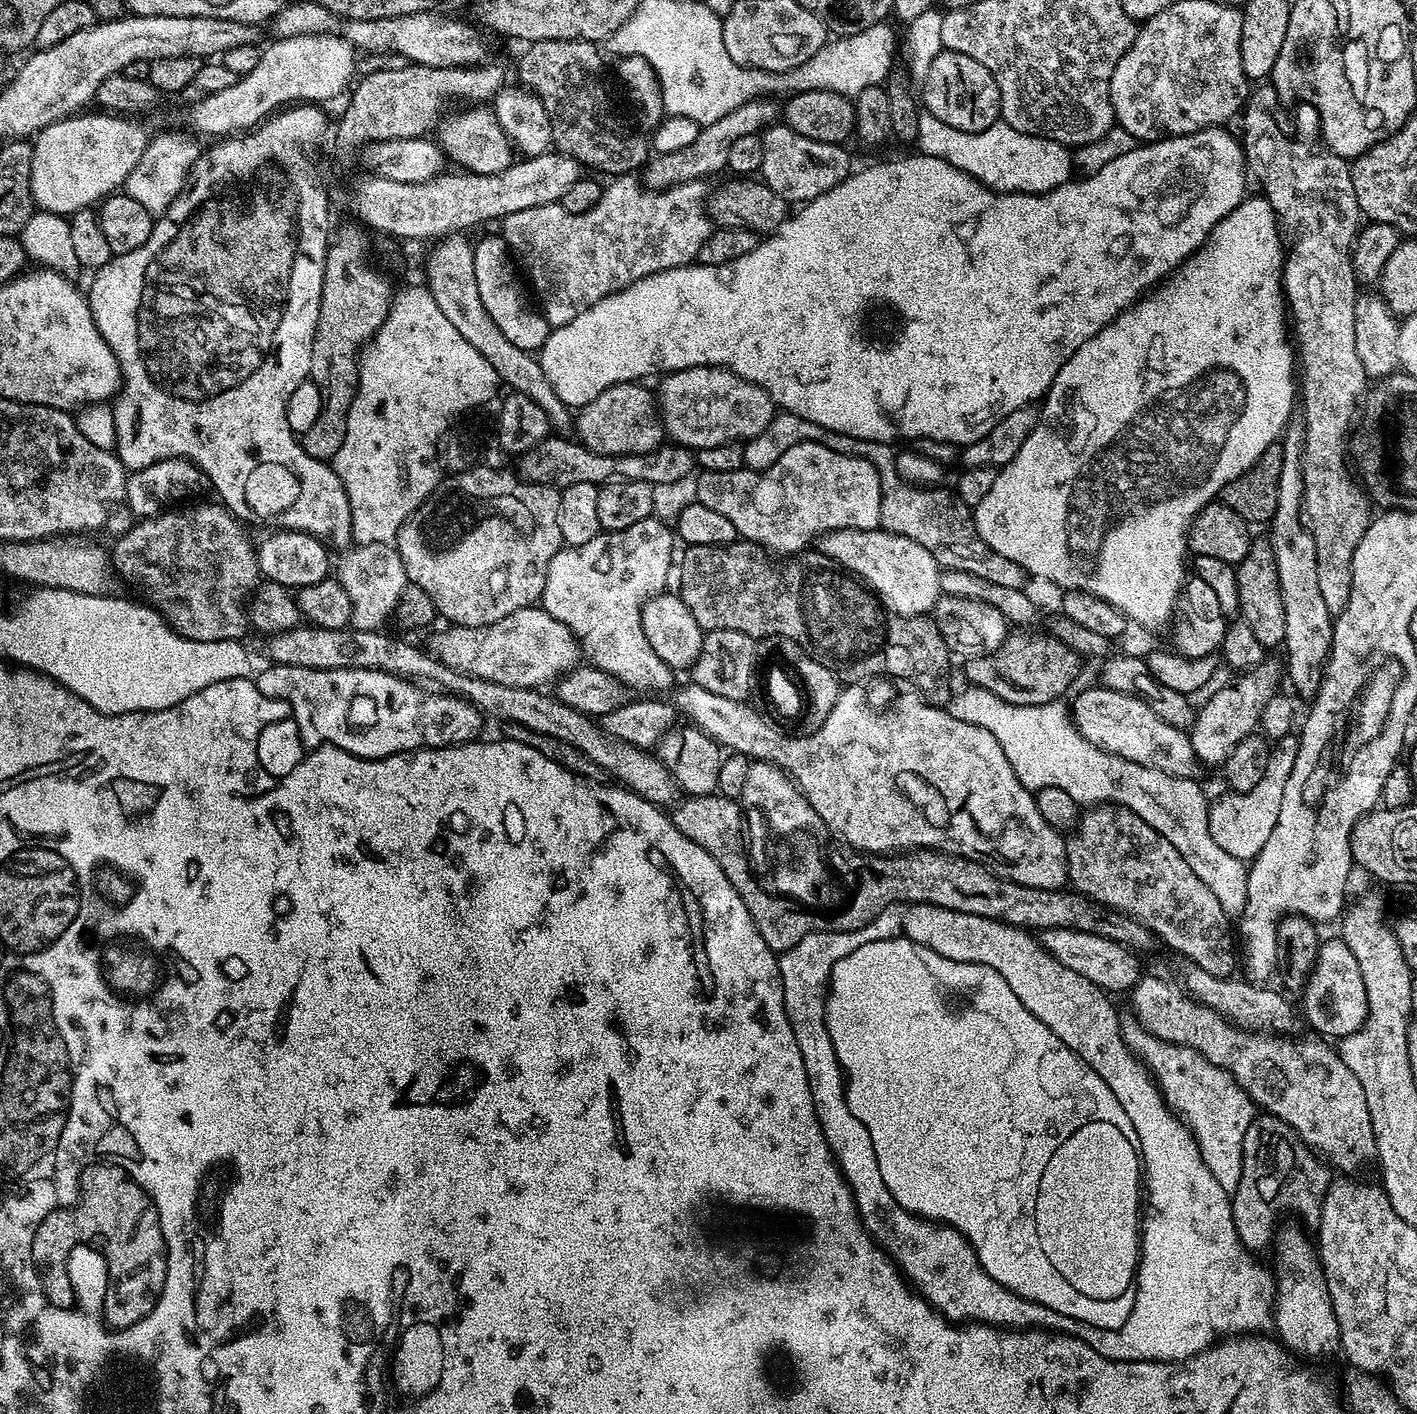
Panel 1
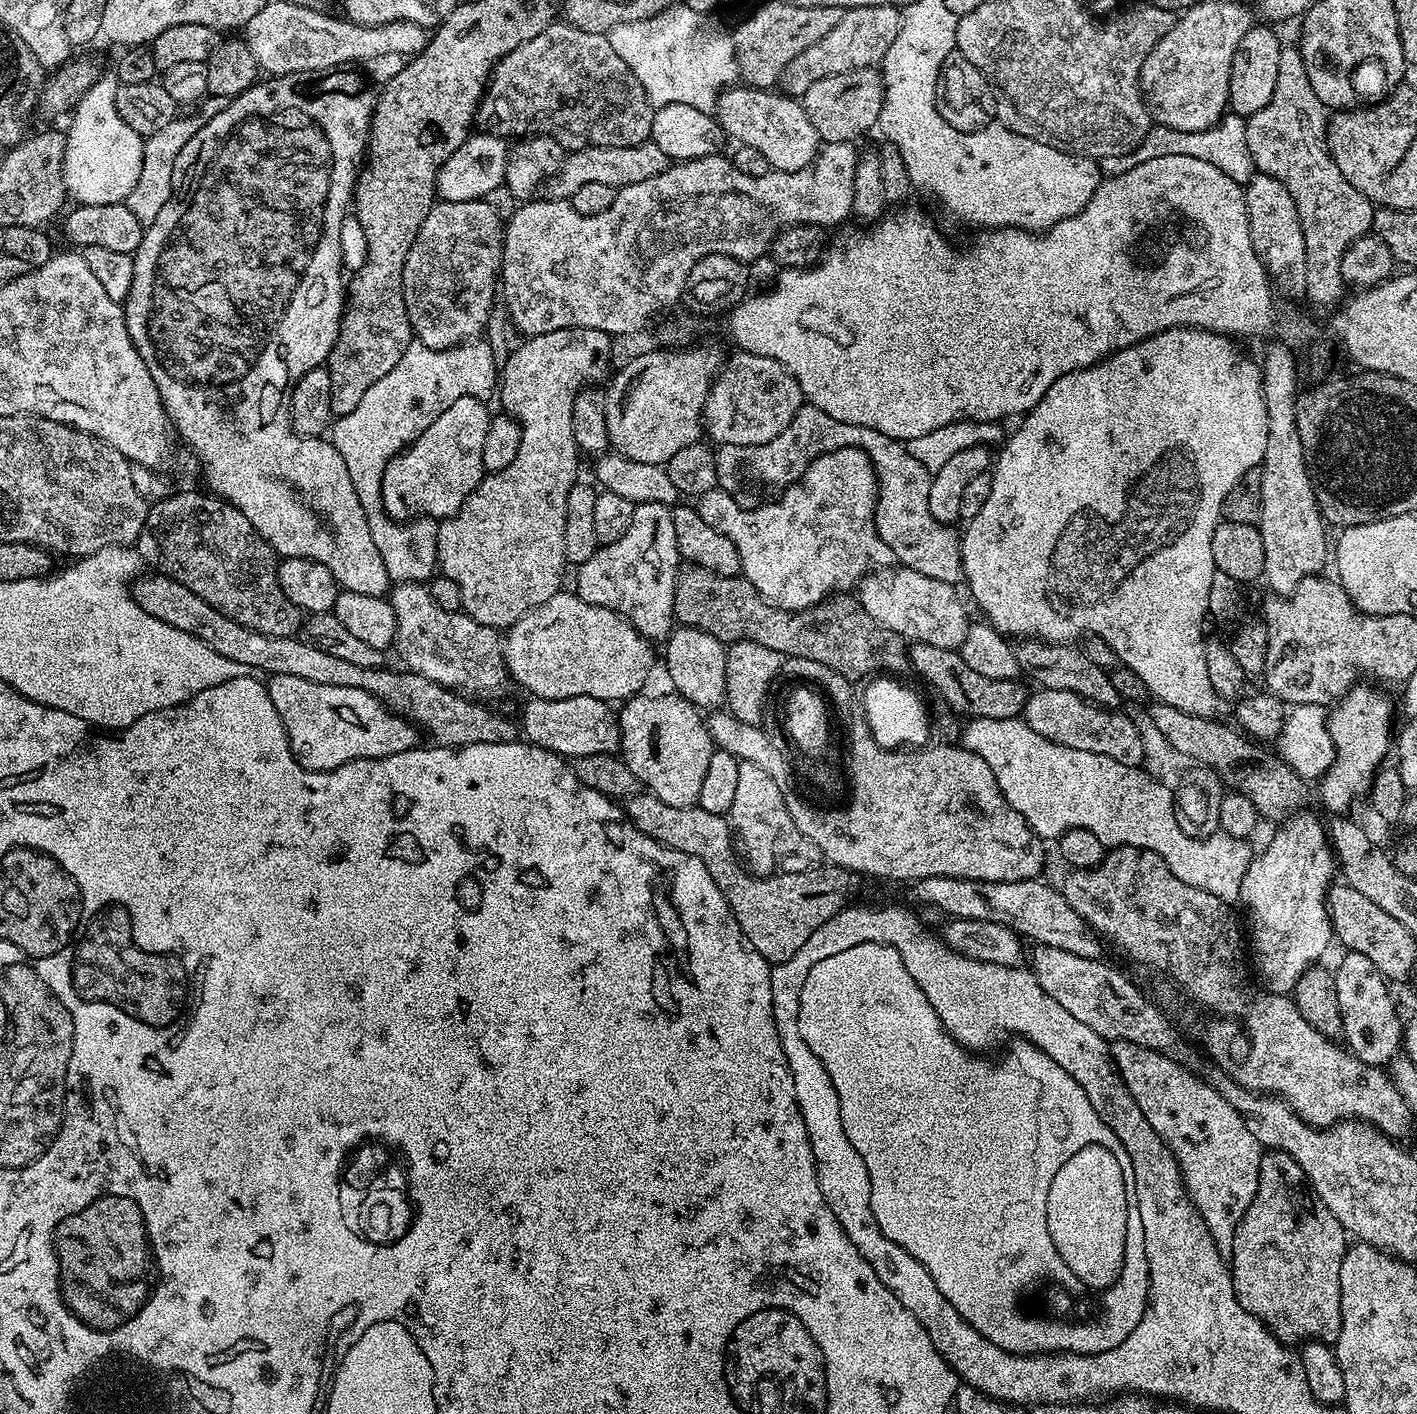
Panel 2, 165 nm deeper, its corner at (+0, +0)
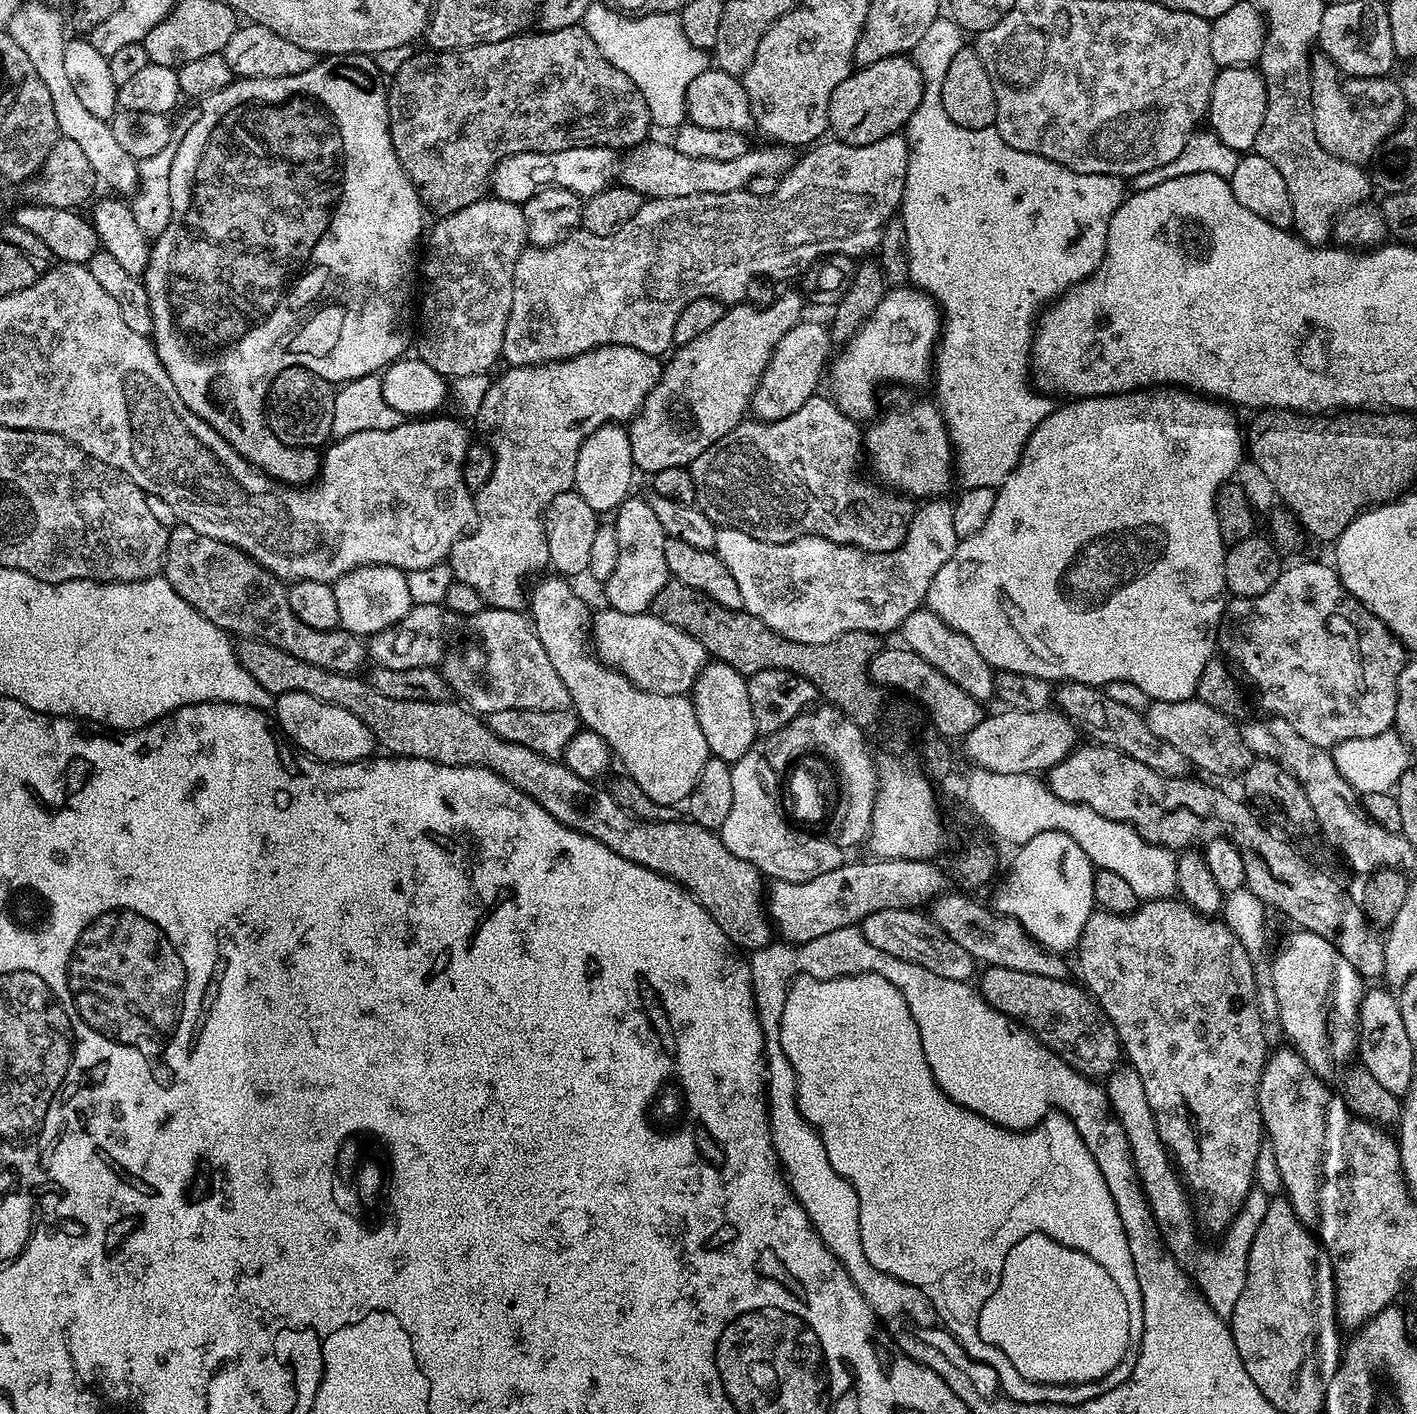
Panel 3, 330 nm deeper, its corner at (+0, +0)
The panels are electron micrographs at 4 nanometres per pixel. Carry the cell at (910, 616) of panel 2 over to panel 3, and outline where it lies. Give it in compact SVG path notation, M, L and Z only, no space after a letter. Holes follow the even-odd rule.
M924 606L917 608L914 614L910 614L910 618L906 618L902 635L904 635L903 643L907 647L918 653L926 662L930 662L930 666L946 674L950 682L962 686L962 690L966 690L966 694L970 694L975 700L988 702L988 699L991 701L995 697L994 669L986 662L986 658L982 658L982 654L978 654L978 650L974 650L974 642L970 642L970 638L966 638L961 632L956 632L949 624L942 622L938 614L929 612Z

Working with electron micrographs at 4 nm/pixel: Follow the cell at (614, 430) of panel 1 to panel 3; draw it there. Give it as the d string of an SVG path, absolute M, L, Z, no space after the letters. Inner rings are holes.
M797 292L782 293L769 308L755 308L754 305L748 304L749 302L731 305L710 330L706 330L688 344L679 345L667 357L669 360L664 364L660 380L644 399L640 411L627 425L632 463L639 471L641 468L648 474L655 474L670 467L690 466L696 461L698 454L702 454L702 450L714 446L718 438L730 434L730 430L744 423L750 412L754 390L778 342L786 334L786 330L799 324L805 315L805 297Z

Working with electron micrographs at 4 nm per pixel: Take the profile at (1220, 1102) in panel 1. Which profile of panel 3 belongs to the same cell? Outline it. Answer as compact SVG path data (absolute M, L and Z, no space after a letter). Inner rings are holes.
M1118 1066L1106 1078L1106 1091L1108 1101L1112 1104L1112 1114L1118 1118L1126 1134L1126 1142L1132 1151L1132 1164L1136 1167L1136 1178L1144 1189L1144 1196L1148 1200L1152 1217L1156 1220L1156 1229L1160 1232L1164 1247L1177 1264L1187 1265L1191 1269L1197 1289L1214 1312L1225 1318L1231 1317L1234 1306L1238 1306L1238 1298L1246 1286L1250 1246L1254 1242L1254 1234L1258 1234L1258 1226L1262 1226L1262 1218L1266 1218L1269 1193L1264 1193L1260 1186L1253 1187L1242 1207L1236 1211L1235 1218L1229 1222L1219 1237L1220 1245L1213 1252L1199 1248L1196 1245L1198 1224L1194 1219L1193 1201L1186 1191L1186 1185L1181 1180L1179 1171L1170 1159L1168 1149L1160 1141L1156 1120L1152 1117L1152 1111L1146 1102L1146 1090L1142 1086L1142 1078L1138 1078L1138 1074L1131 1066Z

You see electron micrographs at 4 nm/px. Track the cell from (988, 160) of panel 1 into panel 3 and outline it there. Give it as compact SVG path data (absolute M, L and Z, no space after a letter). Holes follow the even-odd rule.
M942 14L926 29L926 34L922 34L922 38L918 42L918 46L912 49L910 53L910 59L916 63L918 70L922 74L924 79L924 89L922 90L922 102L918 106L918 110L914 110L914 114L908 120L906 125L906 139L908 142L908 165L906 166L906 186L904 187L904 197L900 203L900 210L898 218L906 226L906 242L908 243L908 257L910 258L910 280L915 287L920 291L928 293L933 300L936 301L936 307L939 308L942 317L942 327L940 329L940 338L938 341L938 347L934 353L934 380L936 376L936 392L940 395L938 399L938 407L944 417L944 425L948 427L948 436L952 440L952 446L954 449L954 472L958 477L959 483L964 488L973 488L974 486L990 486L991 488L998 489L1006 482L1006 478L1010 478L1010 474L1018 466L1020 461L1020 455L1024 453L1024 447L1026 442L1030 438L1030 434L1035 430L1040 423L1043 422L1048 415L1051 414L1054 401L1051 400L1051 395L1045 394L1043 391L1035 392L1032 389L1033 381L1030 379L1030 361L1032 359L1032 337L1035 333L1038 323L1038 317L1043 313L1044 309L1049 307L1050 302L1055 302L1064 295L1068 289L1072 288L1076 284L1080 284L1086 279L1087 276L1093 276L1098 270L1098 266L1102 262L1102 258L1106 254L1106 234L1110 230L1110 218L1114 218L1114 210L1118 210L1118 206L1123 202L1126 195L1126 184L1119 176L1111 176L1110 174L1082 174L1081 172L1075 172L1070 170L1066 166L1062 166L1058 162L1054 162L1050 158L1042 158L1038 154L1030 154L1029 152L1023 152L1022 150L1014 150L1014 146L1010 146L1006 142L1002 142L1002 134L998 134L995 127L991 128L963 128L958 126L950 117L946 114L946 106L942 106L942 82L944 81L944 75L946 70L950 70L950 58L954 58L954 54L958 54L958 50L962 50L966 47L966 34L963 32L953 20L947 15Z

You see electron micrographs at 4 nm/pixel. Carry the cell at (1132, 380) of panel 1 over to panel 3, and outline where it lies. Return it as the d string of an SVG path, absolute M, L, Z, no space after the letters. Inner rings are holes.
M1153 386L1151 388L1142 388L1135 392L1123 392L1113 396L1086 396L1083 398L1072 398L1067 401L1069 404L1053 407L1053 410L1047 418L1043 420L1038 427L1030 434L1030 438L1024 447L1024 453L1020 455L1020 461L1016 469L1006 478L1002 487L996 489L994 498L994 511L990 518L978 534L957 543L954 554L950 554L950 562L934 574L930 582L930 590L926 607L929 612L938 614L942 622L946 622L956 632L961 632L970 642L974 642L974 650L986 658L986 662L996 672L1013 672L1014 674L1030 674L1034 678L1042 678L1049 682L1067 682L1073 680L1079 684L1095 684L1103 686L1110 682L1134 682L1140 692L1147 694L1149 701L1165 700L1166 702L1178 702L1179 700L1191 700L1195 697L1198 678L1202 678L1202 669L1206 667L1206 662L1210 662L1218 652L1218 633L1220 631L1220 621L1224 618L1223 599L1216 600L1220 595L1225 595L1224 586L1224 553L1226 545L1222 534L1218 530L1218 514L1216 513L1216 495L1223 484L1229 483L1236 472L1236 467L1240 464L1240 459L1246 456L1246 440L1242 435L1242 424L1236 421L1236 416L1227 403L1221 402L1215 398L1209 398L1203 394L1197 394L1191 390L1185 390L1179 386Z

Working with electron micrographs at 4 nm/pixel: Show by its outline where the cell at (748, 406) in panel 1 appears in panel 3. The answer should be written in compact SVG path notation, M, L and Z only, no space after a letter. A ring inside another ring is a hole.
M801 319L799 324L786 330L786 334L778 342L752 395L750 412L755 419L765 422L781 420L786 418L786 414L794 414L794 410L799 410L811 396L817 395L819 388L816 387L820 384L820 375L823 372L825 375L826 365L833 355L834 343L827 323L819 324L816 320L808 319Z

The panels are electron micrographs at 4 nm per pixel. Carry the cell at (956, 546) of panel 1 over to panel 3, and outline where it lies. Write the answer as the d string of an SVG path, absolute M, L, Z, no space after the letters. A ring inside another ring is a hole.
M823 394L811 396L799 410L794 410L794 414L786 414L786 418L781 420L765 422L755 418L745 419L743 424L740 424L734 430L730 430L730 434L718 438L718 442L714 442L714 446L702 450L702 454L698 454L696 461L690 465L694 490L696 491L695 505L702 510L702 514L706 514L706 518L710 518L718 526L742 530L762 542L770 542L771 544L794 542L803 536L822 536L839 544L853 544L854 547L861 548L867 552L894 551L904 541L908 533L908 527L912 521L912 513L914 511L913 501L903 494L897 494L895 491L885 490L875 483L872 483L872 485L867 484L864 480L860 480L859 474L856 473L856 467L860 464L860 456L862 460L861 425L857 421L850 419L836 404L835 399L829 398L827 395L825 396Z

